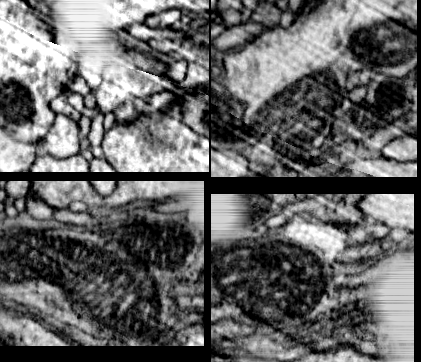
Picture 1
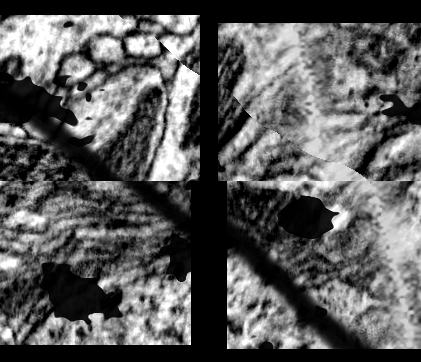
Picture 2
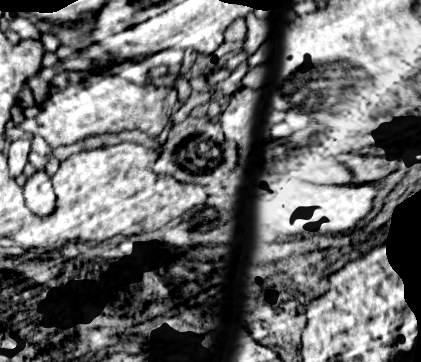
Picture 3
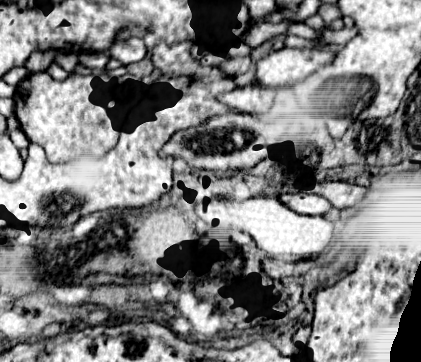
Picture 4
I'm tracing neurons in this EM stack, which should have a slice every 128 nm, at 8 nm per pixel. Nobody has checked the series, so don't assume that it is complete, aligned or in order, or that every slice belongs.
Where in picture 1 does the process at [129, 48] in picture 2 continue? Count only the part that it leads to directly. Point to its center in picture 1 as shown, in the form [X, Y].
[166, 20]

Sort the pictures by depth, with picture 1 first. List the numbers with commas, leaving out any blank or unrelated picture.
1, 3, 4, 2

